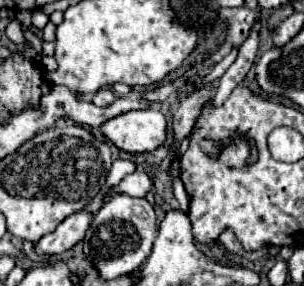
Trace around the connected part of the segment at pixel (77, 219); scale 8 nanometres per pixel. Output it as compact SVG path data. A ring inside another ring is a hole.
M86 210L68 216L54 232L42 236L34 244L34 250L38 254L46 254L46 256L58 256L58 254L70 250L84 238L84 232L88 230L90 220L92 220L92 214L88 214Z

